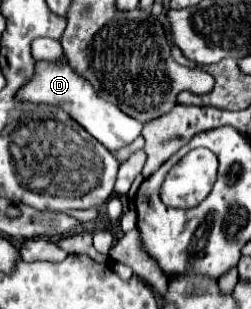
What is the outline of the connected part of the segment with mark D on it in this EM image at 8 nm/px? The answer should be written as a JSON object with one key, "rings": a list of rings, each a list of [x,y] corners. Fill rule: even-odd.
{"rings":[[[38,60],[32,80],[28,80],[18,92],[16,100],[32,102],[32,104],[48,104],[62,108],[72,120],[76,120],[88,134],[92,134],[100,144],[104,144],[110,152],[116,152],[118,148],[130,144],[136,136],[140,136],[142,124],[138,120],[132,120],[128,114],[124,114],[116,104],[106,102],[96,94],[92,84],[80,76],[70,64],[60,62],[46,62]]]}

